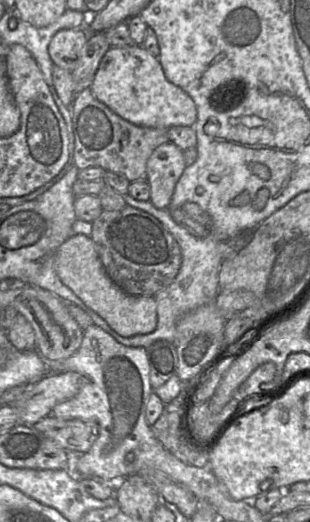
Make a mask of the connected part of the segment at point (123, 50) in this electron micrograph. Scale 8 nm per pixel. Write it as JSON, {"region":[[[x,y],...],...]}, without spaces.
{"region":[[[141,45],[110,47],[100,61],[90,88],[100,102],[137,126],[168,129],[193,126],[197,119],[192,98],[166,78],[158,58]]]}

